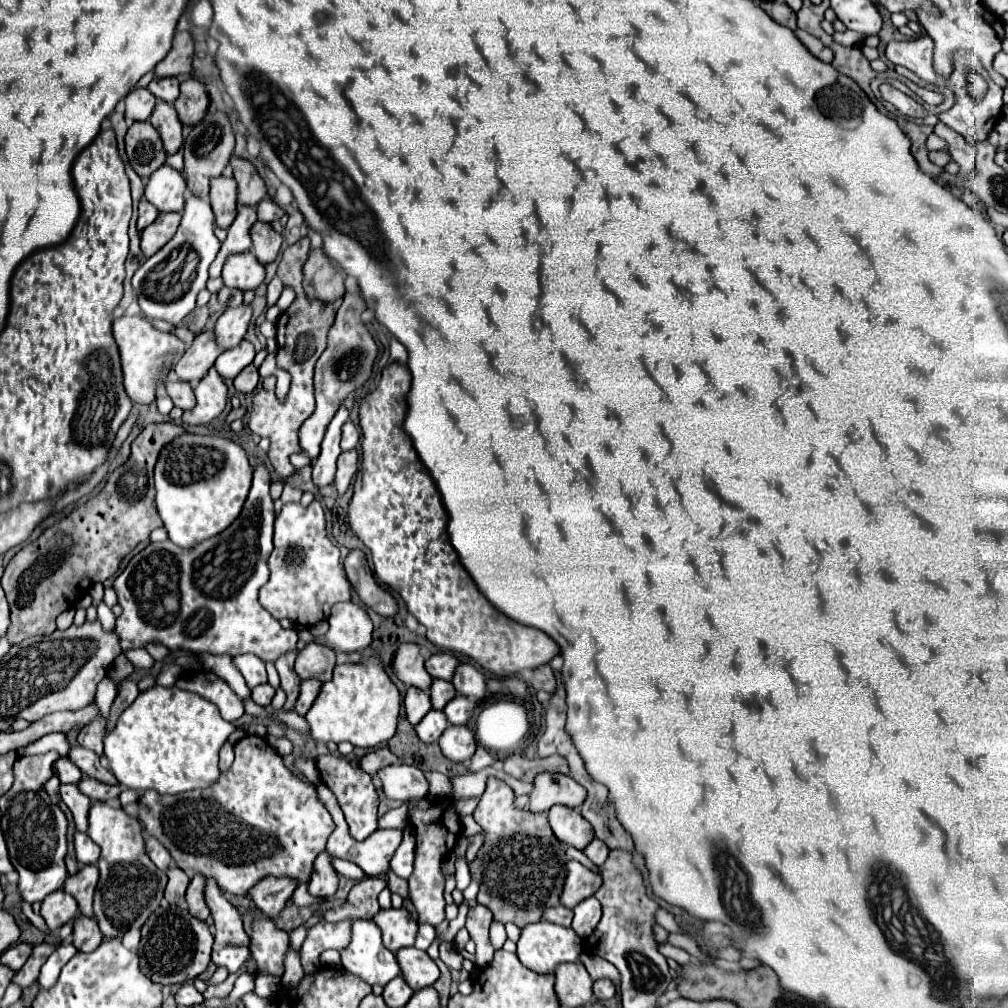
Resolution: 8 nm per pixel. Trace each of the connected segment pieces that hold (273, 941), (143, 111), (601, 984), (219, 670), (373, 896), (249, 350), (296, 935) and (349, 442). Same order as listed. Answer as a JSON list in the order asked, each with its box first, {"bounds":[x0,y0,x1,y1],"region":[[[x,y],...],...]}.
[{"bounds":[251,915,289,977],"region":[[[257,915],[251,935],[251,955],[257,959],[259,973],[281,977],[284,973],[284,957],[289,949],[289,935],[275,927],[275,923]]]},{"bounds":[125,87,155,125],"region":[[[135,87],[127,97],[125,97],[125,119],[127,125],[135,121],[147,121],[153,113],[155,107],[155,97],[141,87]]]},{"bounds":[593,979,615,1001],"region":[[[599,979],[593,985],[593,993],[595,993],[595,997],[599,1001],[607,1001],[607,999],[611,999],[615,995],[615,983],[611,979]]]},{"bounds":[201,655,251,699],"region":[[[203,655],[201,661],[203,661],[203,667],[205,667],[205,663],[207,663],[207,669],[209,669],[209,671],[213,671],[213,673],[219,675],[221,679],[225,679],[225,681],[235,689],[235,693],[237,693],[241,699],[247,699],[247,697],[251,695],[249,687],[245,685],[245,679],[241,679],[239,671],[233,667],[231,657],[227,657],[227,655],[223,655],[223,657],[221,657],[221,655]]]},{"bounds":[333,877,385,919],"region":[[[365,877],[359,883],[353,885],[347,901],[341,907],[335,907],[333,911],[341,919],[347,919],[347,917],[371,919],[381,909],[379,903],[377,903],[377,895],[381,893],[381,889],[385,889],[385,881],[375,879],[375,877],[373,879]]]},{"bounds":[215,339,255,379],"region":[[[243,339],[235,349],[229,349],[217,357],[215,369],[219,371],[221,377],[235,379],[243,371],[243,367],[253,363],[253,357],[255,357],[253,345]]]},{"bounds":[291,925,307,951],"region":[[[301,925],[301,927],[297,927],[293,933],[291,933],[291,949],[293,951],[301,951],[301,945],[303,945],[303,941],[305,941],[305,937],[307,937],[307,929]]]},{"bounds":[341,421,359,451],"region":[[[347,421],[343,425],[343,439],[341,439],[341,449],[343,451],[349,451],[349,449],[355,449],[359,443],[359,431],[355,429],[355,425],[351,421]]]}]

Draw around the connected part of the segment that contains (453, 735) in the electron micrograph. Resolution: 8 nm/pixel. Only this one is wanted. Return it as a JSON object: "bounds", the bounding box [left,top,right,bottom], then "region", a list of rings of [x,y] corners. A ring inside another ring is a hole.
{"bounds":[439,725,475,763],"region":[[[449,725],[439,739],[439,747],[449,761],[465,763],[475,753],[475,737],[469,727]]]}

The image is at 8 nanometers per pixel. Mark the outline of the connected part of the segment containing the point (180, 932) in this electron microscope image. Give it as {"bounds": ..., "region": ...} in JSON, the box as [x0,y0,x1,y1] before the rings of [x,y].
{"bounds":[139,907,213,985],"region":[[[179,907],[157,909],[141,929],[139,955],[143,959],[143,971],[145,975],[149,975],[149,979],[161,985],[193,981],[207,969],[211,961],[211,945],[213,935],[209,927],[203,921],[189,915],[187,909]]]}

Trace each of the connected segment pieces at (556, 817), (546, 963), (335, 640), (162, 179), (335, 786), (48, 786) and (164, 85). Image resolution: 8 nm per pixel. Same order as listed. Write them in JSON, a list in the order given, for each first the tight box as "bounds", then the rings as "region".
[{"bounds":[549,805,595,849],"region":[[[565,805],[551,807],[549,823],[557,839],[575,849],[585,849],[595,837],[591,823],[581,815],[579,809],[569,809]]]},{"bounds":[517,921,581,973],"region":[[[549,921],[531,923],[521,931],[517,955],[531,971],[553,973],[559,963],[579,959],[581,937],[571,927],[553,925]]]},{"bounds":[317,601,373,653],"region":[[[353,601],[335,603],[331,607],[331,615],[327,621],[331,627],[327,635],[317,639],[317,643],[335,647],[345,653],[363,651],[371,643],[373,623],[361,605]]]},{"bounds":[145,165,187,213],"region":[[[163,165],[149,177],[149,183],[145,187],[145,197],[149,203],[157,207],[157,211],[181,213],[185,187],[187,185],[183,175],[177,169]]]},{"bounds":[313,755,379,841],"region":[[[319,755],[313,761],[321,773],[323,783],[335,793],[335,797],[345,813],[345,821],[349,825],[351,837],[355,841],[367,839],[377,829],[377,807],[379,807],[379,797],[377,797],[371,777],[363,769],[353,769],[343,755],[337,755],[337,757],[335,755]]]},{"bounds":[45,775,63,807],"region":[[[55,775],[45,783],[45,791],[51,795],[51,801],[53,801],[53,803],[57,803],[57,805],[61,805],[61,807],[63,807],[61,797],[59,797],[59,779],[57,779]]]},{"bounds":[147,77,179,103],"region":[[[165,77],[165,79],[153,79],[147,87],[157,99],[165,101],[165,103],[173,103],[179,95],[179,81],[177,77]]]}]

